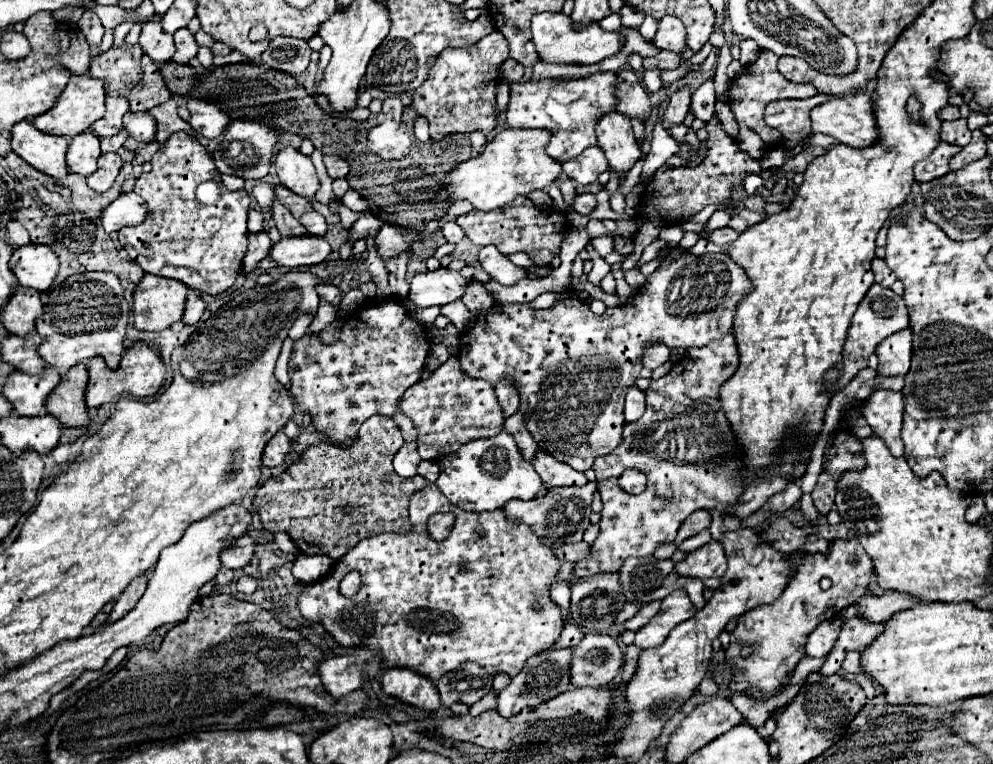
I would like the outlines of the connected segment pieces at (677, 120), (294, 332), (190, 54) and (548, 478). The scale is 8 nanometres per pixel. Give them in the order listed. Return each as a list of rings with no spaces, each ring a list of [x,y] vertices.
[[[684,84],[680,86],[672,96],[670,96],[670,104],[666,108],[664,114],[664,128],[670,128],[672,124],[682,124],[686,114],[688,114],[688,104],[690,104],[690,86]]]
[[[302,314],[302,316],[298,316],[298,318],[294,321],[294,324],[291,326],[288,336],[293,340],[303,337],[313,319],[314,316],[311,314]]]
[[[180,28],[174,34],[174,44],[176,44],[176,54],[174,54],[174,62],[178,64],[188,64],[192,58],[196,58],[198,52],[198,44],[192,36],[192,32],[188,28]]]
[[[542,448],[536,450],[536,454],[532,458],[532,466],[540,474],[540,478],[544,480],[546,488],[554,488],[554,486],[586,486],[588,484],[584,472],[578,472],[572,466],[562,464],[560,460],[556,460],[552,454],[544,452]]]

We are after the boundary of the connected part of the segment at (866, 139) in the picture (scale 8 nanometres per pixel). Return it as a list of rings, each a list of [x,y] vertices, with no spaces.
[[[856,94],[856,96],[830,96],[824,104],[818,104],[810,110],[812,118],[812,132],[822,132],[834,136],[838,142],[854,146],[854,148],[864,148],[876,140],[876,124],[872,116],[872,104],[870,104],[870,94]]]

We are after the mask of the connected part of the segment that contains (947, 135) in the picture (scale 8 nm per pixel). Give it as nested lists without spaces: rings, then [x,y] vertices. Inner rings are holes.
[[[958,118],[952,122],[944,122],[944,128],[940,130],[942,142],[956,144],[956,146],[966,146],[970,142],[970,130],[966,124],[966,118]]]

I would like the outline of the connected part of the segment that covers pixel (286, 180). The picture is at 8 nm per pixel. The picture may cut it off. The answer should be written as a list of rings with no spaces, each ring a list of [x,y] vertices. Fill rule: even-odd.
[[[286,146],[274,156],[274,168],[280,178],[280,184],[292,192],[312,200],[320,182],[314,170],[314,164],[300,150]]]

